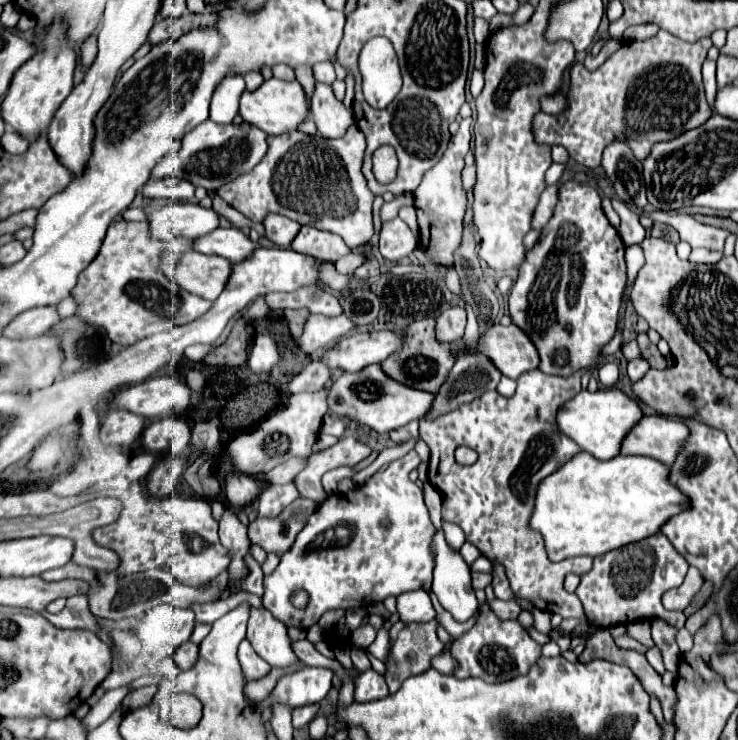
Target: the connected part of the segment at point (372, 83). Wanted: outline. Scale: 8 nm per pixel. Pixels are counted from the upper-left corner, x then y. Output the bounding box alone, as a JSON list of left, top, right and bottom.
[358,36,402,108]

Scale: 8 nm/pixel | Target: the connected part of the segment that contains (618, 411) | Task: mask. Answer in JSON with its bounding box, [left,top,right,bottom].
[556,388,640,460]

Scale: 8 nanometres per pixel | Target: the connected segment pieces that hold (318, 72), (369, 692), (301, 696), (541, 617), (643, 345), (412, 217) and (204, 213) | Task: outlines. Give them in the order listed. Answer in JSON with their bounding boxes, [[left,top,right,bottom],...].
[[313,62,336,84],[354,668,388,702],[268,666,334,708],[532,608,552,634],[638,332,666,368],[398,206,420,250],[146,202,218,240]]

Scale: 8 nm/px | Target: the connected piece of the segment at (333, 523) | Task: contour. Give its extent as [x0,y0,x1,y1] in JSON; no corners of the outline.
[262,450,434,630]

